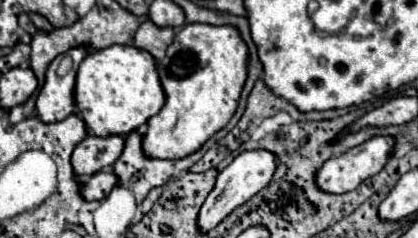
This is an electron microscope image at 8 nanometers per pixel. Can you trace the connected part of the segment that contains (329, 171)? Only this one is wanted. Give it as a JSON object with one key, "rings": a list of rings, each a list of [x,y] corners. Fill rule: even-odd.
{"rings":[[[373,137],[367,143],[347,151],[345,157],[331,157],[325,161],[315,173],[315,185],[333,195],[349,193],[383,169],[391,157],[391,149],[391,137]]]}

